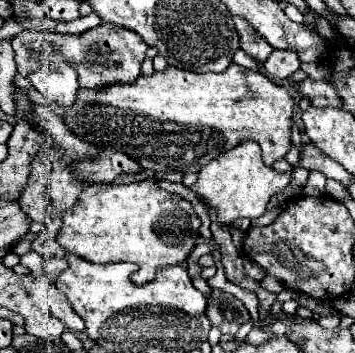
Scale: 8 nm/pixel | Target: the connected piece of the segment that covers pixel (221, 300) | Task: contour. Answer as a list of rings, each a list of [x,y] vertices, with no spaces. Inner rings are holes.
[[[213,290],[209,294],[205,314],[211,326],[217,326],[223,334],[235,334],[241,324],[249,320],[249,312],[241,304],[241,300],[221,290]]]

